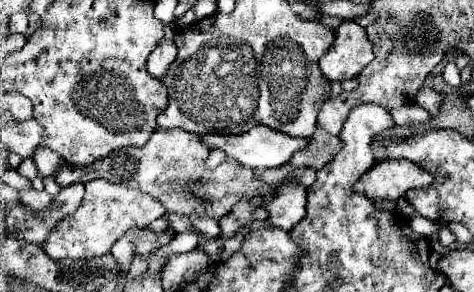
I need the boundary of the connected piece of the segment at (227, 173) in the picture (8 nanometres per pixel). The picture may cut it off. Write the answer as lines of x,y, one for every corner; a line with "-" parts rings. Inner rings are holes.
157,128
151,134
149,142
141,148
115,150
103,160
97,160
95,164
89,166
77,166
65,162
55,170
53,180
63,188
75,182
105,178
109,182
125,184
129,188
139,188
151,194
167,208
167,212
177,212
183,216
195,212
201,216
211,216
215,220
225,216
231,210
231,206
237,204
241,198
271,198
275,194
275,186
259,182
251,168
245,168
231,158
227,158
215,170
205,170
203,162
207,154
209,150
201,144
197,134
179,128
173,130

